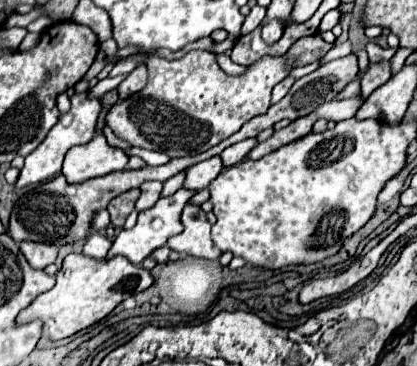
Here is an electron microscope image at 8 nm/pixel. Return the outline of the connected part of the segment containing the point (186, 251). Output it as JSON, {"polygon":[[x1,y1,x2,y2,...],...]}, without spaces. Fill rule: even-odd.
{"polygon":[[189,202,183,208,181,220,183,220,183,232,177,236,171,236,167,240,167,246,179,252,181,256,219,260,223,252,211,240,211,224,207,220,207,214,201,210,201,206,195,206]]}

